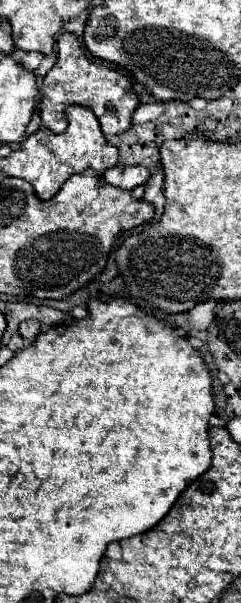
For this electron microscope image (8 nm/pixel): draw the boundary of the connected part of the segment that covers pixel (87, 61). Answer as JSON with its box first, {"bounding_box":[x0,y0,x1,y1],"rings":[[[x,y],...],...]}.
{"bounding_box":[39,32,139,134],"rings":[[[63,32],[59,38],[59,58],[55,66],[47,72],[47,76],[41,80],[41,104],[39,114],[43,120],[43,126],[53,132],[63,132],[67,128],[67,116],[65,110],[71,104],[81,104],[89,108],[99,124],[103,134],[121,134],[131,126],[131,116],[135,108],[139,106],[139,96],[133,88],[133,82],[121,74],[119,70],[113,70],[105,66],[101,60],[93,58],[83,42],[69,32]]]}

